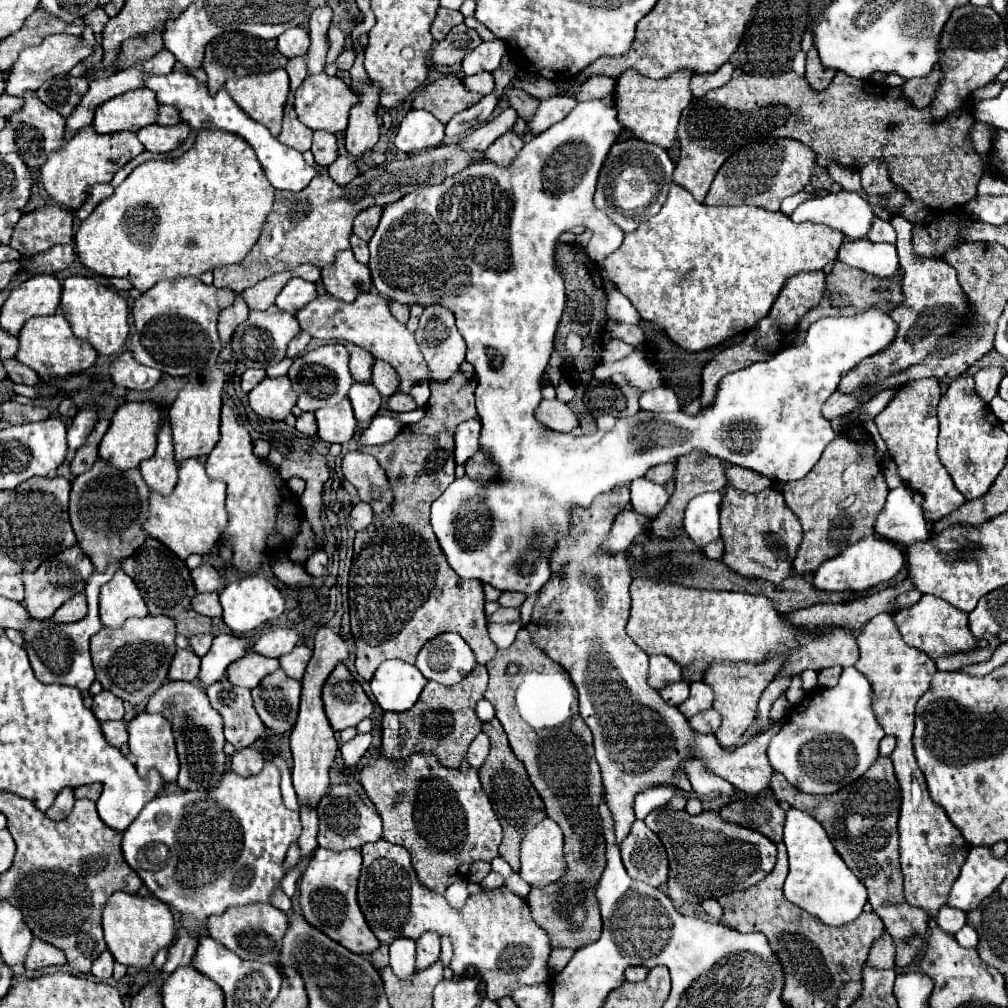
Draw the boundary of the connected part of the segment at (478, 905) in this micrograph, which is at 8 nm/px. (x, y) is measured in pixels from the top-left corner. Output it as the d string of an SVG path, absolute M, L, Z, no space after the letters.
M384 838L362 846L362 874L358 882L358 904L366 922L380 942L390 944L394 938L408 936L420 938L420 934L432 930L446 934L454 946L454 958L450 968L462 978L480 978L486 986L490 1000L510 996L520 986L536 986L548 982L550 972L546 968L552 952L548 934L532 922L526 900L510 892L506 886L494 890L482 890L468 898L462 910L448 906L442 894L424 888L410 864L410 854L402 846L390 844Z

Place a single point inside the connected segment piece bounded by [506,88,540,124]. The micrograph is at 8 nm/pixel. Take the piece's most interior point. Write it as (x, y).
(526, 106)

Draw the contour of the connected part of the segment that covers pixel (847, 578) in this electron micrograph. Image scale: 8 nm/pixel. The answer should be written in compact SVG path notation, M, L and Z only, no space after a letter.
M870 534L862 538L860 542L852 544L850 548L846 548L836 558L830 558L828 562L824 562L814 574L814 586L820 590L830 590L830 592L846 592L846 590L862 592L866 588L872 588L880 582L894 578L900 572L902 564L904 564L904 554L900 552L898 546Z

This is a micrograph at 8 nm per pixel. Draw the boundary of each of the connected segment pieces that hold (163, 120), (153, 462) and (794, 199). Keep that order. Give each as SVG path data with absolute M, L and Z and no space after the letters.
M160 106L158 124L162 124L162 126L172 126L172 124L178 124L178 122L180 122L180 112L178 112L178 108L174 108L174 106Z
M164 422L162 430L158 432L156 454L140 464L140 472L152 492L158 492L160 496L172 494L178 482L178 468L174 464L174 446L168 422Z
M798 192L798 194L794 194L794 196L788 196L784 202L782 202L782 208L780 208L780 212L784 212L786 216L790 216L792 214L792 210L800 204L800 202L804 202L804 200L808 200L810 198L810 194L808 192Z

